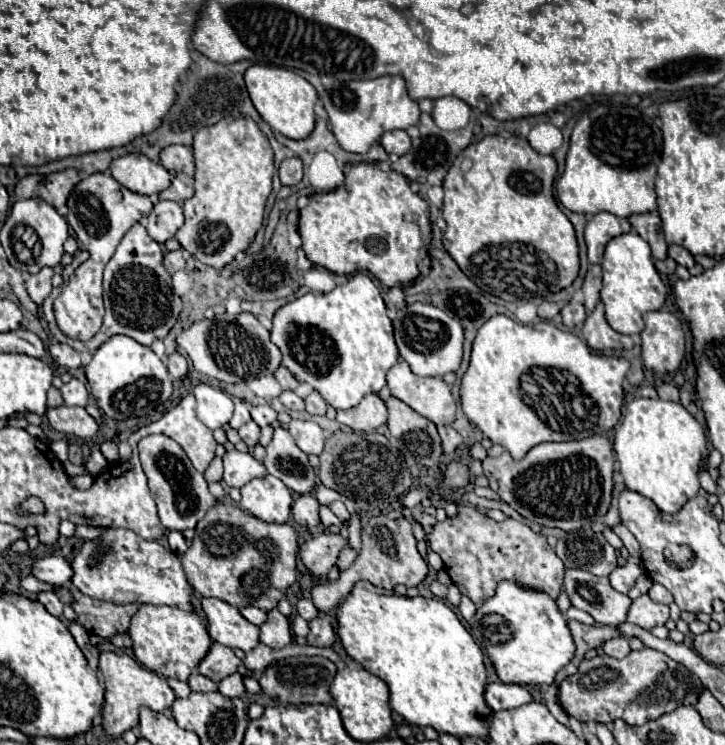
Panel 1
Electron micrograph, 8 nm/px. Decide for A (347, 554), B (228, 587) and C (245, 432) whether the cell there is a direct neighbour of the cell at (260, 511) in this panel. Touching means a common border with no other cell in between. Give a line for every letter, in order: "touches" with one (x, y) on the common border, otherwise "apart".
A: apart
B: touches (259, 518)
C: apart

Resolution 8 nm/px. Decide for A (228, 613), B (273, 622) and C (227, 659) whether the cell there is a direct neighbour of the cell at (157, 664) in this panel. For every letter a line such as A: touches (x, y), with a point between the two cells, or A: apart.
A: touches (207, 630)
B: apart
C: touches (204, 656)

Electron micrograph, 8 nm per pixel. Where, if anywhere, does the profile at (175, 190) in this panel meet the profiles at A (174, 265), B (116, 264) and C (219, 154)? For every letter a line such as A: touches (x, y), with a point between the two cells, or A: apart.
A: apart
B: apart
C: touches (194, 190)

